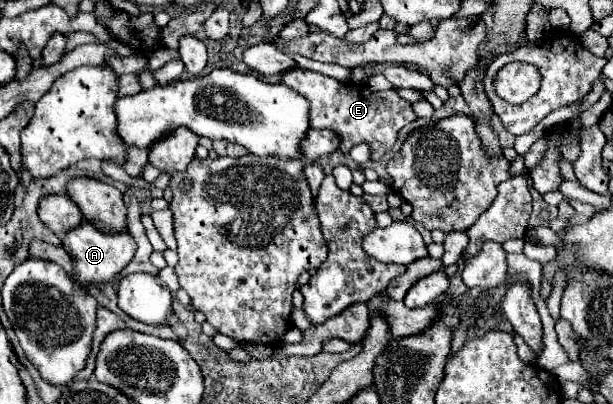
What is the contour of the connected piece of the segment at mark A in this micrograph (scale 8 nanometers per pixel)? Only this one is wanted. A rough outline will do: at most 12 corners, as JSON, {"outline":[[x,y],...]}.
{"outline":[[83,220],[63,234],[75,278],[111,282],[133,258],[127,232]]}

